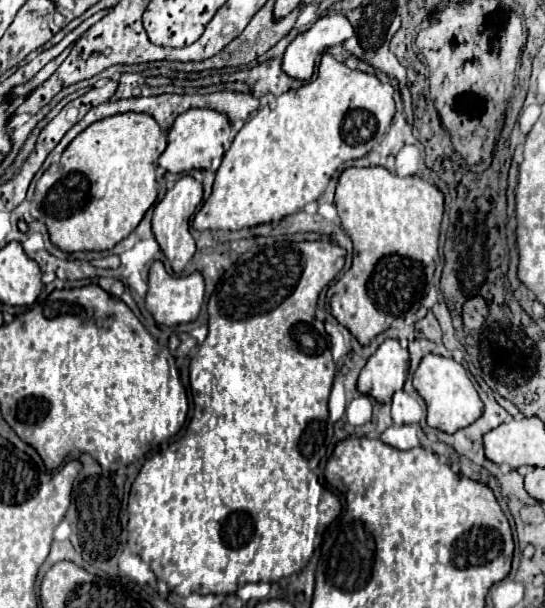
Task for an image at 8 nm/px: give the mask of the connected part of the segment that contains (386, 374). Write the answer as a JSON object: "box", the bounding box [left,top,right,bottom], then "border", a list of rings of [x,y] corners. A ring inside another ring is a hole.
{"box":[357,340,409,402],"border":[[[385,340],[363,366],[357,390],[371,394],[377,402],[391,402],[391,396],[403,388],[409,374],[409,352],[397,340]]]}

